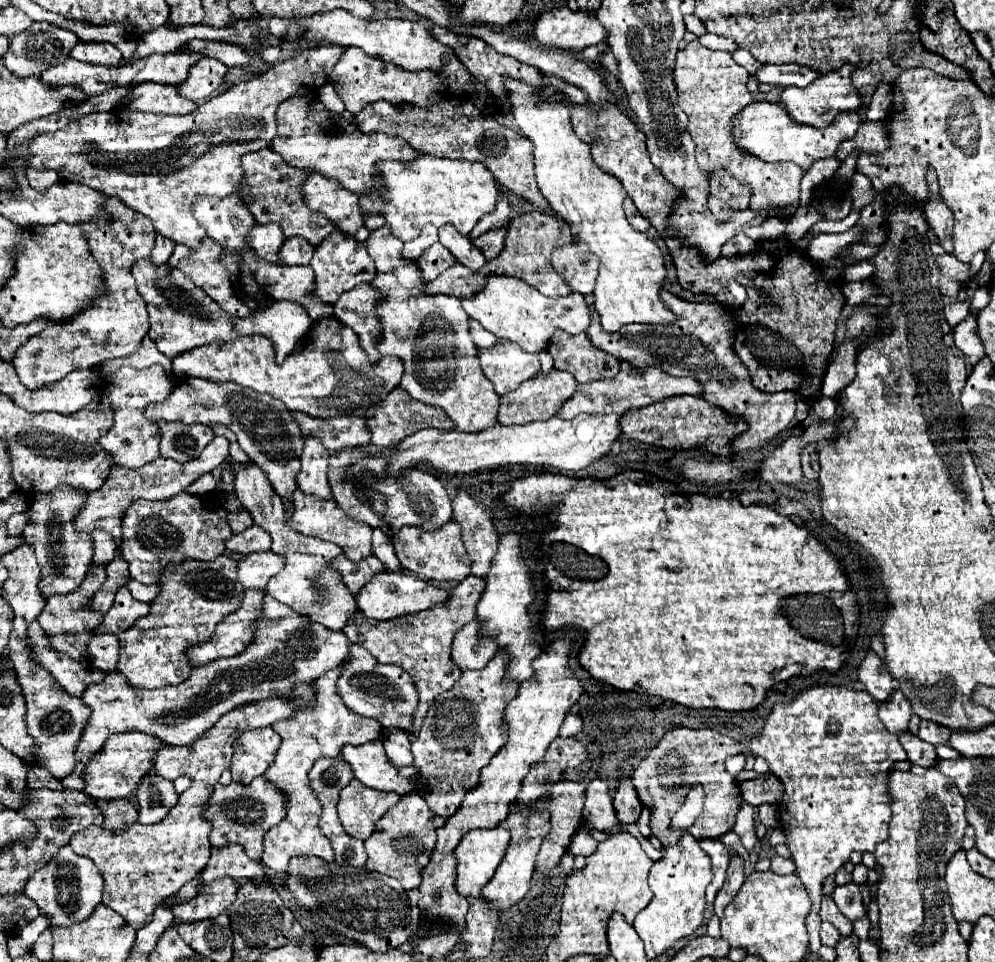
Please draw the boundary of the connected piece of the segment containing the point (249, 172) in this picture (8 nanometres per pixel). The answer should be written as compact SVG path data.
M262 148L258 152L246 154L242 158L242 168L246 174L246 184L242 186L244 196L248 200L246 206L254 214L256 222L260 224L276 222L282 226L286 238L302 236L312 246L318 244L318 240L324 240L330 232L338 230L334 228L334 224L328 224L326 216L310 212L310 208L306 208L306 202L302 200L302 194L298 194L298 188L302 188L302 180L306 180L306 176L312 176L314 172L298 172L298 168L290 168L280 154L272 152L272 148Z

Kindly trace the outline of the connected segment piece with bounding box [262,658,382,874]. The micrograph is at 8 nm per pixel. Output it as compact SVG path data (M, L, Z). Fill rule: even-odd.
M346 658L338 668L332 668L328 670L324 676L320 676L316 680L316 686L318 686L318 692L316 692L316 704L314 706L296 706L296 714L294 718L290 720L284 720L284 722L276 722L272 728L282 736L282 744L280 744L280 750L276 754L276 760L274 764L268 768L268 772L264 774L268 780L272 780L278 788L282 788L286 794L288 794L288 812L286 812L286 818L268 830L268 834L264 836L264 854L262 854L262 862L276 874L288 874L288 864L290 864L290 858L294 856L316 856L320 860L324 860L326 864L332 864L334 862L334 850L332 850L332 844L330 840L320 832L318 828L318 818L322 814L322 806L318 804L318 798L314 796L312 788L310 788L310 780L308 780L308 772L314 764L314 760L322 758L322 756L338 756L338 752L342 752L342 748L346 744L352 744L352 746L360 746L360 744L366 744L370 740L378 740L382 736L382 724L378 724L378 720L372 720L372 718L364 718L364 716L358 716L356 712L350 712L344 704L342 704L342 698L338 696L338 688L336 688L336 682L338 682L338 676L344 668L344 664L348 662L350 658Z

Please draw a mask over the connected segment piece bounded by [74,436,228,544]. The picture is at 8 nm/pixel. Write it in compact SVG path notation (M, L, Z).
M214 436L214 440L204 448L204 452L198 456L198 460L190 460L186 464L180 464L180 462L174 462L170 458L160 456L138 470L114 466L110 472L110 478L104 482L104 486L90 492L90 496L88 496L84 508L80 510L80 514L76 516L74 524L80 532L94 532L96 528L106 530L108 534L112 534L116 544L120 544L122 542L122 528L116 528L116 522L122 518L122 512L126 512L126 508L134 500L140 500L140 498L144 498L144 500L170 500L176 494L180 494L182 490L186 490L202 474L208 474L214 468L218 468L226 458L228 458L228 440L224 436Z

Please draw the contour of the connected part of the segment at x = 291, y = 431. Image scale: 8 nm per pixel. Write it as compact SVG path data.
M202 378L180 380L174 392L162 404L150 404L144 412L152 420L180 420L186 424L224 424L236 438L240 448L248 458L258 464L270 478L274 490L292 502L292 492L296 490L296 474L300 468L300 454L304 448L302 432L292 420L292 412L274 396L258 394L252 388L224 382L214 384Z

